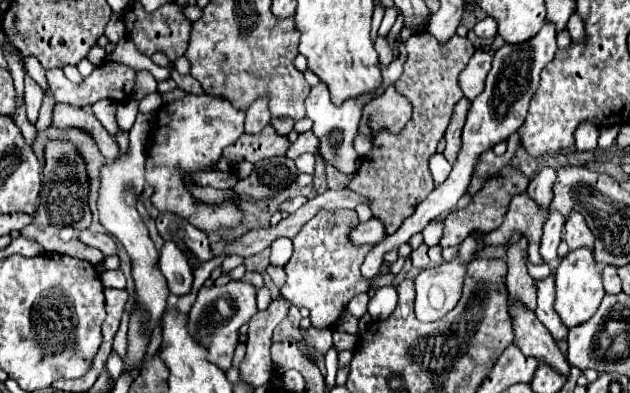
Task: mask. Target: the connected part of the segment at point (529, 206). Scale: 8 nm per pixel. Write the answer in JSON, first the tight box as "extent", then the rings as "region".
{"extent":[485,192,545,264],"region":[[[523,192],[515,194],[509,210],[505,214],[503,224],[493,230],[493,234],[487,234],[485,238],[485,247],[491,244],[505,244],[513,234],[525,234],[529,240],[529,260],[531,264],[545,264],[539,254],[539,244],[541,244],[541,228],[545,224],[545,216],[539,214],[535,202]]]}

